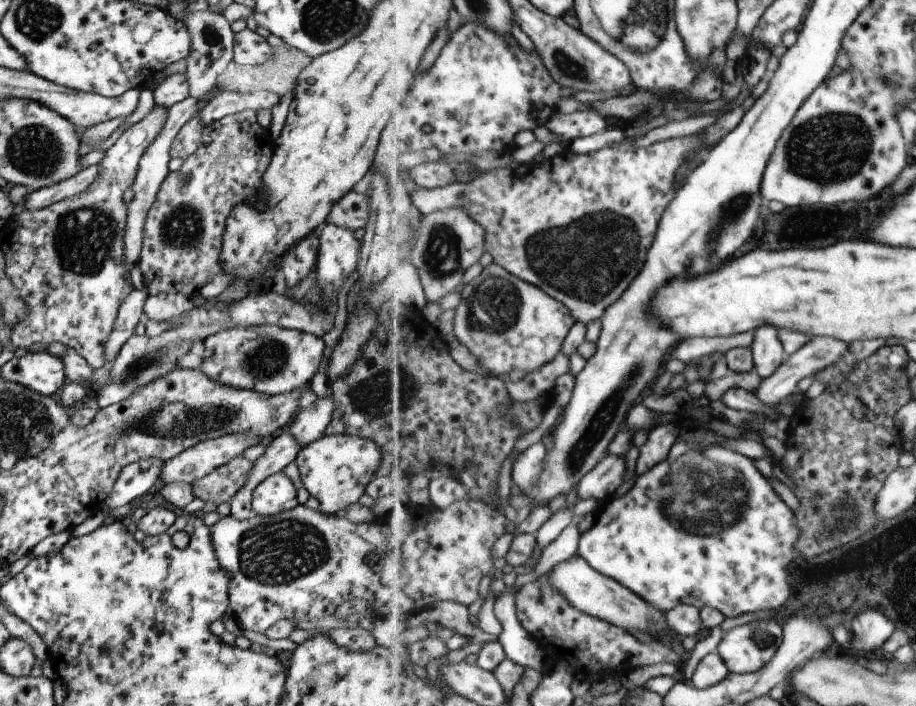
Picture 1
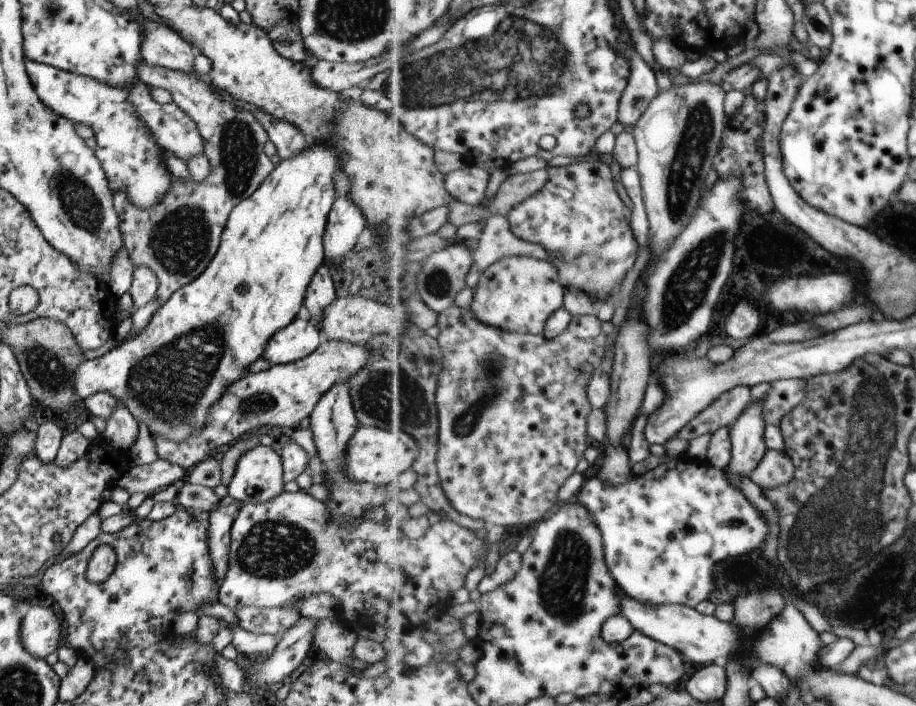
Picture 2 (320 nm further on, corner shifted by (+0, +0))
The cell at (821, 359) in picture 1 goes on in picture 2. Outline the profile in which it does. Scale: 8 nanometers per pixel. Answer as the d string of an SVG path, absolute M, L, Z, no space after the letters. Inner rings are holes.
M739 385L727 391L721 398L718 398L709 409L698 414L677 437L691 442L700 436L716 430L723 426L731 425L742 415L747 403L751 402L751 387Z

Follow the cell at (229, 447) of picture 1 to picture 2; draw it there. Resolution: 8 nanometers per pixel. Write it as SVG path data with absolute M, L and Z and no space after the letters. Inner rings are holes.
M158 458L152 463L125 469L125 472L114 482L115 486L129 494L143 492L149 496L171 483L180 484L184 477L184 468Z

